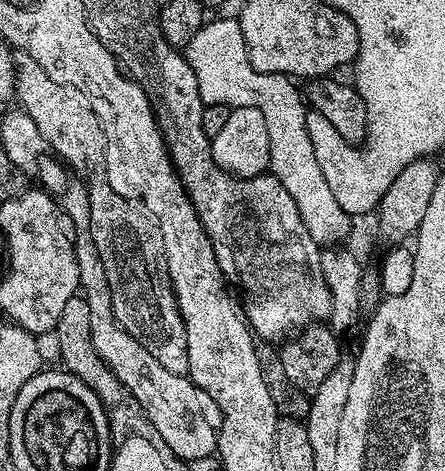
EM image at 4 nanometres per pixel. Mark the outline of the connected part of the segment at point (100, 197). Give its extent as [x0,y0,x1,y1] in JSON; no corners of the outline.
[16,52,189,374]

